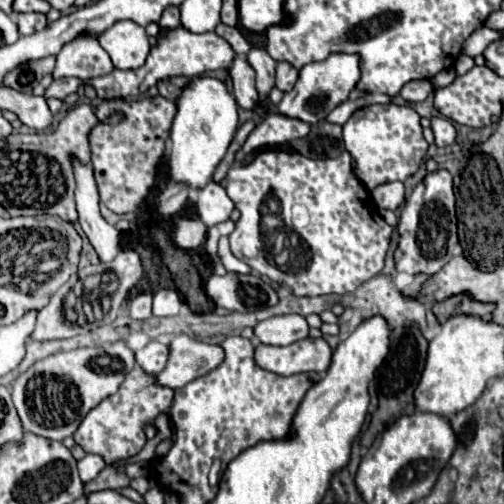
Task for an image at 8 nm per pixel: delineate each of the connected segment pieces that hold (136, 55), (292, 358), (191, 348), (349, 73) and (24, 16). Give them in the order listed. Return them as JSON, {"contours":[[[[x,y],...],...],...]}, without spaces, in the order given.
{"contours":[[[[118,21],[114,23],[102,37],[98,39],[104,51],[110,55],[112,65],[116,69],[138,69],[144,65],[150,43],[144,27],[134,21]]],[[[306,337],[304,341],[296,341],[286,347],[258,345],[256,347],[256,363],[278,375],[294,375],[304,371],[324,373],[330,367],[332,349],[330,345],[318,337]]],[[[180,333],[170,343],[168,365],[162,373],[154,375],[154,383],[168,389],[178,389],[212,371],[216,365],[220,365],[222,359],[222,347],[196,341],[194,337]]],[[[332,53],[326,61],[322,63],[310,63],[300,71],[300,77],[294,85],[292,91],[284,93],[280,105],[278,105],[278,113],[286,115],[286,117],[294,117],[306,123],[318,123],[322,119],[326,119],[326,115],[340,105],[342,101],[348,99],[348,93],[356,87],[358,79],[360,79],[360,67],[358,67],[360,59],[358,55],[344,55],[344,53]]],[[[18,13],[16,15],[16,25],[18,25],[20,35],[30,35],[34,31],[44,29],[48,25],[48,19],[42,13]]]]}

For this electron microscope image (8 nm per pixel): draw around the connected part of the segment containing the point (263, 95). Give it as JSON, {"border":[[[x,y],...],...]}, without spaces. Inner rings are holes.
{"border":[[[252,49],[246,55],[248,63],[256,71],[256,89],[258,89],[258,105],[254,113],[260,119],[266,119],[268,115],[268,101],[270,101],[270,91],[274,87],[274,73],[276,73],[276,61],[262,49]]]}

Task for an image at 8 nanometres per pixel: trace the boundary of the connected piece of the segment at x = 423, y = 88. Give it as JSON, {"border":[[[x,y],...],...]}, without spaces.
{"border":[[[420,79],[420,81],[406,83],[402,87],[402,91],[400,91],[400,97],[406,99],[406,101],[410,101],[410,103],[416,103],[416,101],[424,101],[434,91],[436,91],[436,87],[434,87],[434,83],[430,79],[426,79],[426,81]]]}

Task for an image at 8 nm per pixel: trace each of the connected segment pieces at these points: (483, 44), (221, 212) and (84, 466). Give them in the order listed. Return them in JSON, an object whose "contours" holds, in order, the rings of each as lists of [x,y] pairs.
{"contours":[[[[490,27],[476,29],[476,31],[464,41],[462,53],[464,53],[464,55],[470,55],[470,57],[482,55],[484,49],[486,49],[492,41],[498,41],[498,39],[502,39],[502,31],[494,31],[494,29],[490,29]]],[[[210,181],[204,189],[200,189],[196,193],[196,207],[198,207],[200,219],[208,227],[214,227],[222,221],[228,221],[232,211],[234,211],[234,203],[228,197],[226,189],[214,181]]],[[[88,453],[82,461],[78,461],[78,471],[80,471],[80,479],[82,483],[88,483],[92,479],[96,479],[96,475],[104,469],[106,461],[102,455],[94,455],[94,453]]]]}

